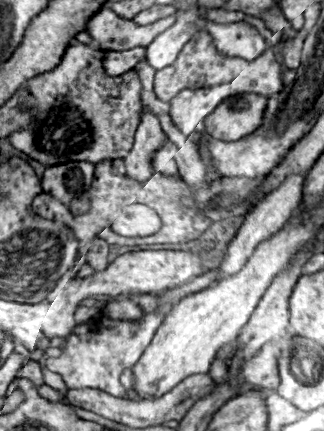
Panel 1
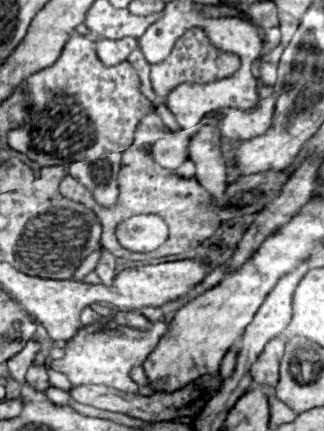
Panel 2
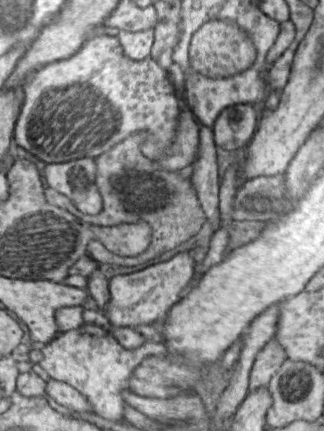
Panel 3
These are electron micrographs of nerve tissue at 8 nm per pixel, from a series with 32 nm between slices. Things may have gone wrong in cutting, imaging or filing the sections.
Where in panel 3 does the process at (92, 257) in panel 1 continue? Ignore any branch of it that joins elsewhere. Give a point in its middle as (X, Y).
(99, 285)

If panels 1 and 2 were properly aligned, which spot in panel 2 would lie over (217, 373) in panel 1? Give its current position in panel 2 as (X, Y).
(227, 374)

